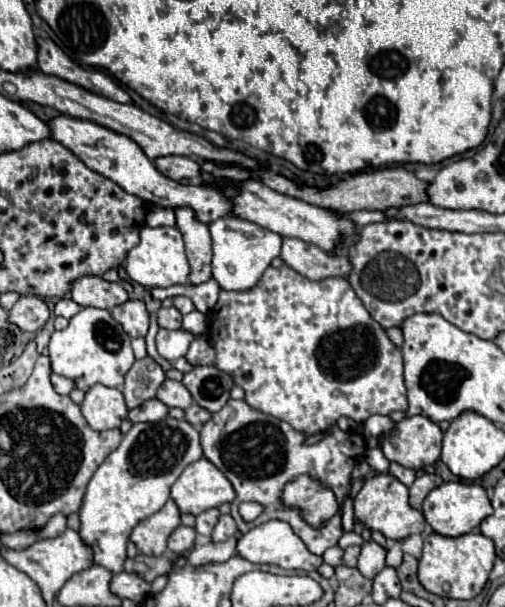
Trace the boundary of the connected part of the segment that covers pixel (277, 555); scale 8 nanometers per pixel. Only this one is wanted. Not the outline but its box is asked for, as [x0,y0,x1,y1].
[237,520,323,570]

